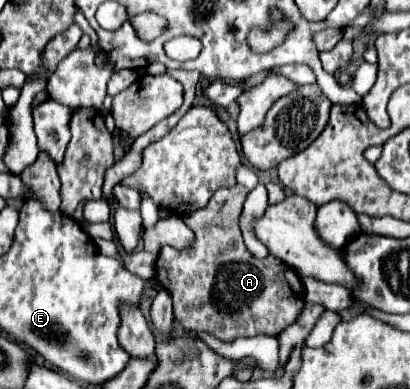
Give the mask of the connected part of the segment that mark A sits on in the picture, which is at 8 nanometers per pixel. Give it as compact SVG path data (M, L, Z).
M240 184L231 188L219 188L205 208L195 210L187 216L187 226L195 232L193 244L183 250L163 246L155 264L157 280L173 298L175 322L181 324L185 330L207 332L223 342L231 342L239 336L279 334L291 322L295 322L297 314L303 308L303 286L297 272L289 264L275 260L273 256L267 256L263 260L253 258L243 244L239 217L248 193L249 190Z

